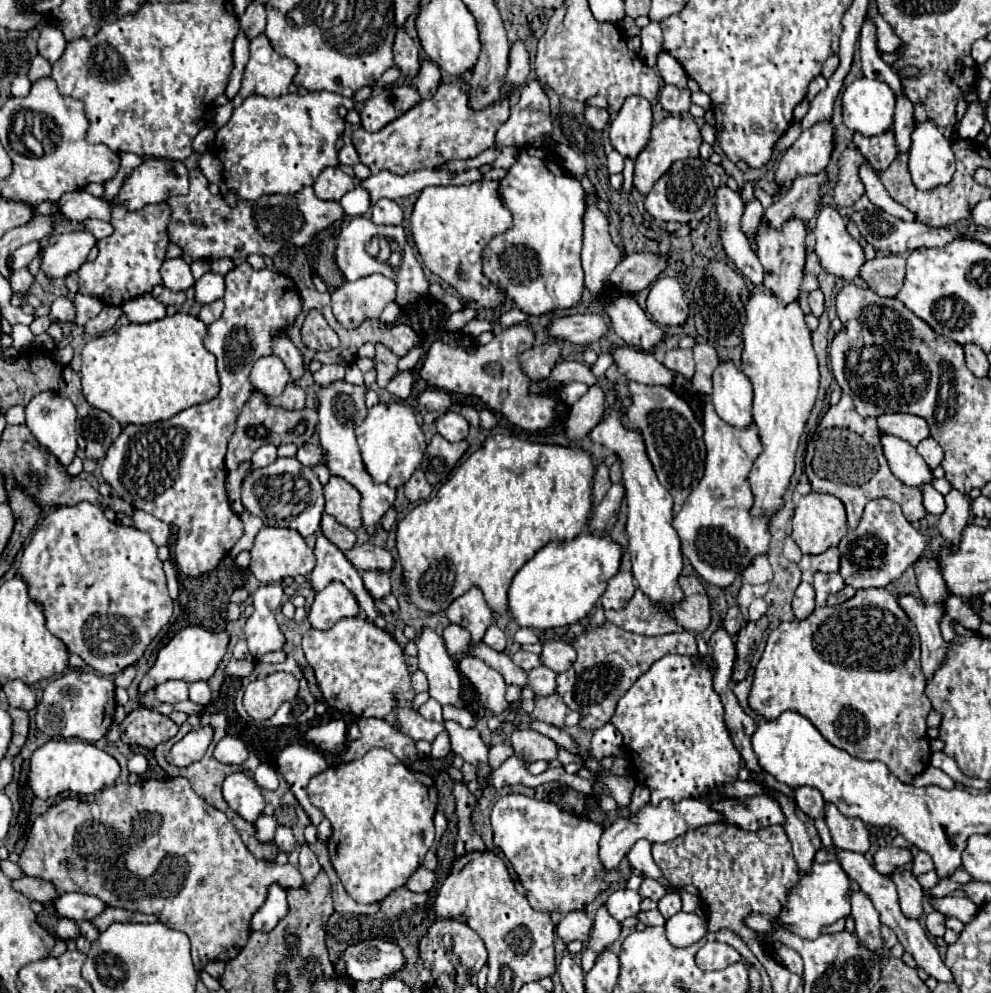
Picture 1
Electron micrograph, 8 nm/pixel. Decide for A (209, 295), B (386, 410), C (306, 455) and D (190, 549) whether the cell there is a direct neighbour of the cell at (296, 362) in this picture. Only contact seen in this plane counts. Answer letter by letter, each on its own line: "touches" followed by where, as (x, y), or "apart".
A: apart
B: apart
C: apart
D: touches (272, 337)

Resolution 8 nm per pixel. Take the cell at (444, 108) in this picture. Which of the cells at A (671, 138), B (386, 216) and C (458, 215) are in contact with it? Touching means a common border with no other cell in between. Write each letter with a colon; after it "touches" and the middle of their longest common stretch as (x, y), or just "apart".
A: apart
B: apart
C: apart

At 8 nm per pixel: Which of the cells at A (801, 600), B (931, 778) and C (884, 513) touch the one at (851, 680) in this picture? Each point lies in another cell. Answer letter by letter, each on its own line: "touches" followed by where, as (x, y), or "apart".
A: touches (807, 616)
B: touches (919, 774)
C: touches (871, 587)

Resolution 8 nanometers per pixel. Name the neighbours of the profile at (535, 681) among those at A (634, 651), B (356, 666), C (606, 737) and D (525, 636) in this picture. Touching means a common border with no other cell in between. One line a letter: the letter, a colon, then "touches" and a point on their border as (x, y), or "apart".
A: touches (555, 682)
B: apart
C: apart
D: apart

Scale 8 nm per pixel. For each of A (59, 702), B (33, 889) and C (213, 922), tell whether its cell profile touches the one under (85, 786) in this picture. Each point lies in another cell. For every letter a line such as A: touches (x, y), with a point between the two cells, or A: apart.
A: touches (71, 739)
B: apart
C: touches (67, 794)

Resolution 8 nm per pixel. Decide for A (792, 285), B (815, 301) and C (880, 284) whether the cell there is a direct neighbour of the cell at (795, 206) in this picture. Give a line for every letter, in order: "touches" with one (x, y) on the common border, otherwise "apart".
A: touches (784, 221)
B: apart
C: apart

